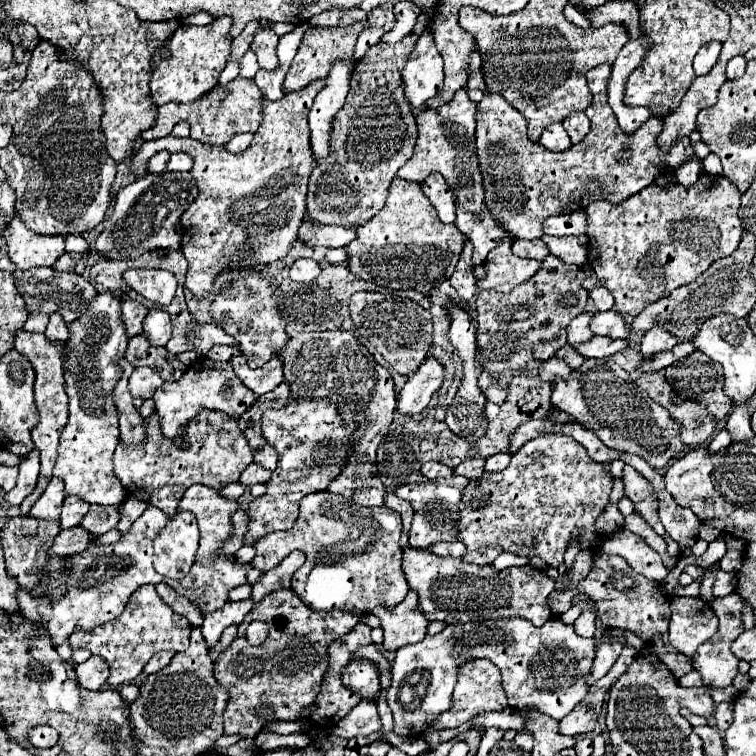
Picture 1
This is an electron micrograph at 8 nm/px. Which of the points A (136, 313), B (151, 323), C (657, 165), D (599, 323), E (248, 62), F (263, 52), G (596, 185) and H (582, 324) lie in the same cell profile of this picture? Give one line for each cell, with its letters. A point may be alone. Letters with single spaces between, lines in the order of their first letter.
A
B
C G
D
E
F
H

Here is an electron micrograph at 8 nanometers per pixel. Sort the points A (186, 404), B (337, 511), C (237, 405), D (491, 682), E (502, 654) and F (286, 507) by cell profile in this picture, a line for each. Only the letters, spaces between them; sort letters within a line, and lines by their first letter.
A C
B
D
E
F

